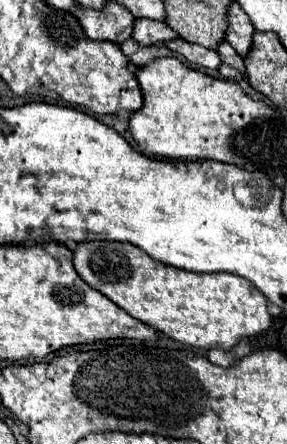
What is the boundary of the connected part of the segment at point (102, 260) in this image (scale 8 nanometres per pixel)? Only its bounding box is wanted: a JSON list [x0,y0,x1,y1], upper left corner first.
[73,242,269,350]

